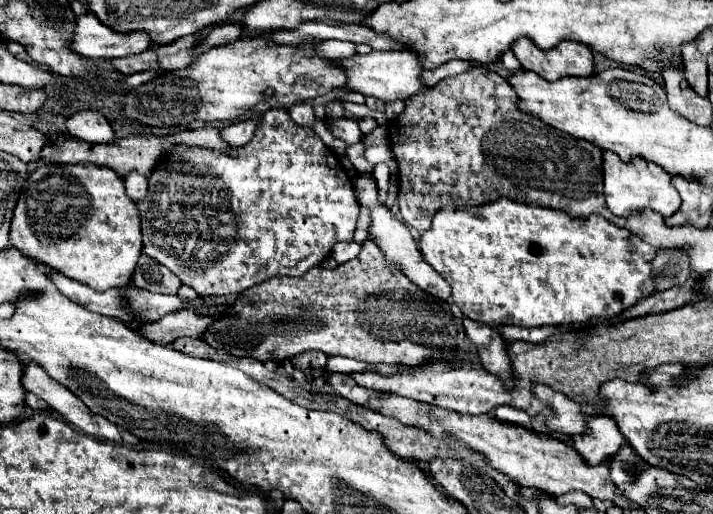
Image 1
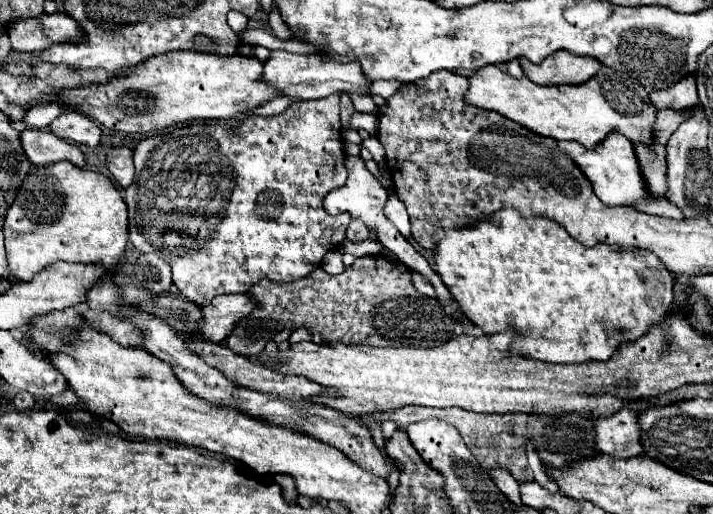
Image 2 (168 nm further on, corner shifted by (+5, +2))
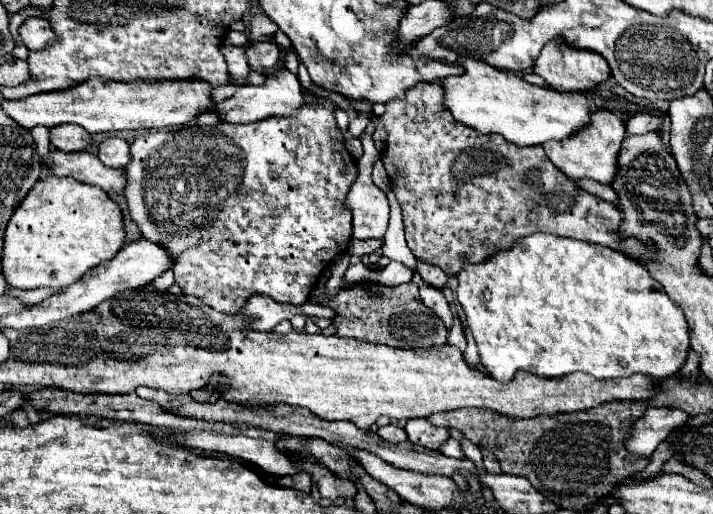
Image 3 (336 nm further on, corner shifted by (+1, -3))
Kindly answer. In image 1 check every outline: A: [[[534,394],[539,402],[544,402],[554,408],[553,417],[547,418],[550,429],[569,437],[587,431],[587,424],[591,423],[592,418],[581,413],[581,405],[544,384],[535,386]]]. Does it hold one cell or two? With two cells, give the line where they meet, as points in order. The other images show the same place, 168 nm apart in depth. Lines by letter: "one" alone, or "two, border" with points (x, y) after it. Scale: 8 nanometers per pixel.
A: one

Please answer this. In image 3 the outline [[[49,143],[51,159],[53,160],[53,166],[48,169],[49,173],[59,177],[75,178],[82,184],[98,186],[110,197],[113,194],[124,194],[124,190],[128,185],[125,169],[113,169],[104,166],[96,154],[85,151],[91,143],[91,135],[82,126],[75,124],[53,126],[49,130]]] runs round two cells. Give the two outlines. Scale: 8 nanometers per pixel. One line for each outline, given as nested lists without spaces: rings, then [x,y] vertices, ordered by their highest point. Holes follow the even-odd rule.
[[[62,124],[50,128],[49,143],[51,150],[60,150],[60,152],[66,154],[70,152],[82,152],[90,145],[91,135],[82,126]]]
[[[51,150],[51,159],[53,160],[53,166],[48,169],[49,173],[59,177],[75,178],[82,184],[98,186],[100,190],[103,190],[110,197],[113,194],[124,194],[124,190],[128,185],[125,169],[113,169],[109,168],[109,166],[104,166],[99,157],[91,152],[82,151],[66,154],[60,152],[60,150]]]

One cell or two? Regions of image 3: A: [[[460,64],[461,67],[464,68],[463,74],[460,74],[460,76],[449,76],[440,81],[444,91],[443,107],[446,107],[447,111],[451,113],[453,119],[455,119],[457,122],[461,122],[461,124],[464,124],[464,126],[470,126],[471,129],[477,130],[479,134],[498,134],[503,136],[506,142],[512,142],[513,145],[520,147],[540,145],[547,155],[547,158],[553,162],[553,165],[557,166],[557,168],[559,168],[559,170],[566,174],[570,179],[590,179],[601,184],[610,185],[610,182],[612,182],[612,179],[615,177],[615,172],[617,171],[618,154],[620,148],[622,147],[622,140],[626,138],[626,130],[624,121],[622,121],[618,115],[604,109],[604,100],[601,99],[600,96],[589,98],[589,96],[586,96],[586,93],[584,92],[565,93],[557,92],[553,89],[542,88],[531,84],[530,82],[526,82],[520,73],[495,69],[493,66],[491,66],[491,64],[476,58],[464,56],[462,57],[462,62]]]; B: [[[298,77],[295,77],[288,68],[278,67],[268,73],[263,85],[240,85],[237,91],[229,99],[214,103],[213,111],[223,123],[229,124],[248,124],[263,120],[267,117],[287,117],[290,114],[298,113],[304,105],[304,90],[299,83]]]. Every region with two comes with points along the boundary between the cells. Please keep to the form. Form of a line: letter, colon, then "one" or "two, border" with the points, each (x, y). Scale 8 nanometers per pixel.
A: two, border (603, 109), (597, 109), (589, 117), (588, 124), (561, 140), (547, 140), (539, 144)
B: one

